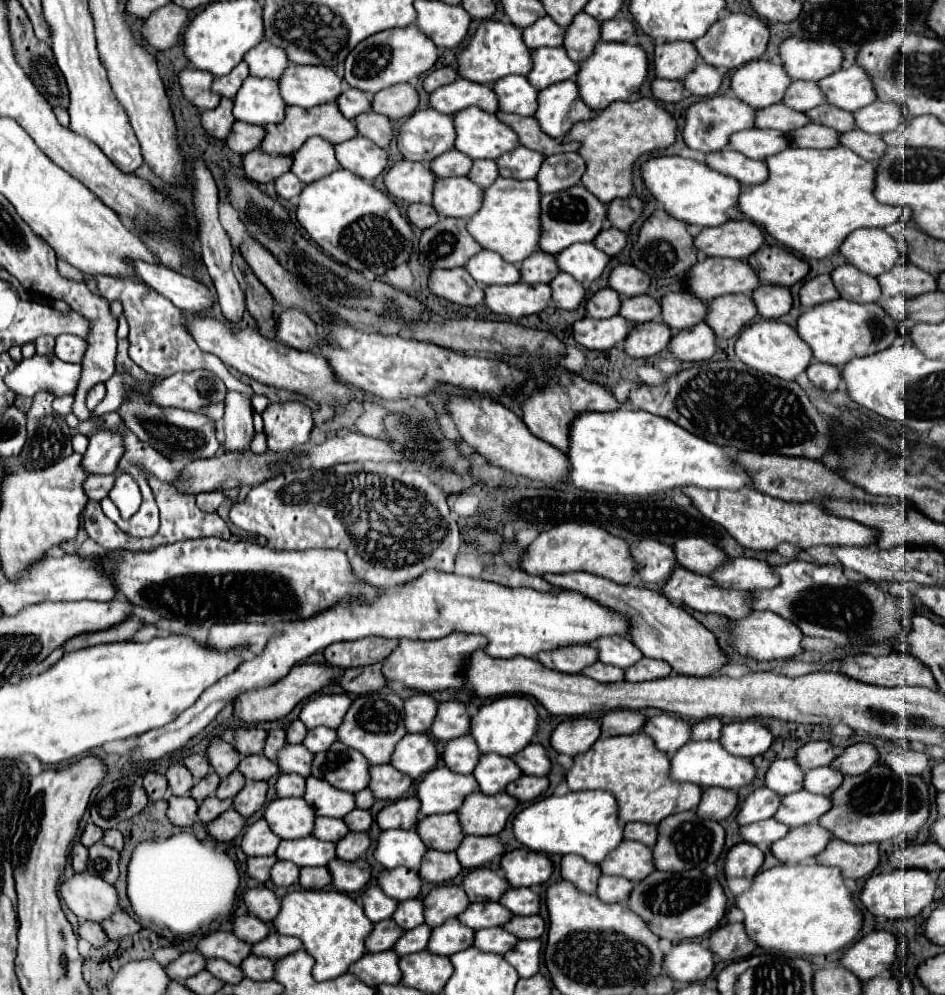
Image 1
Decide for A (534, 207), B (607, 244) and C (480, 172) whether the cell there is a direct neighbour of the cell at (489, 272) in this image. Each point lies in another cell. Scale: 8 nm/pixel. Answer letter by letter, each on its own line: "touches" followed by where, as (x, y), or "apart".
A: touches (501, 256)
B: apart
C: apart

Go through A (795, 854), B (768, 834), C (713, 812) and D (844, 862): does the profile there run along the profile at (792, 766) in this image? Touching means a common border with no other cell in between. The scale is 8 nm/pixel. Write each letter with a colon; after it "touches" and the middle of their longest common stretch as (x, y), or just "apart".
A: apart
B: apart
C: apart
D: apart

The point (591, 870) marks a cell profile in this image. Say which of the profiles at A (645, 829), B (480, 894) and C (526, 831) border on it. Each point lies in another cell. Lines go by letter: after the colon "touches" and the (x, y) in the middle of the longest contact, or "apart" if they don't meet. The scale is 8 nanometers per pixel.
A: apart
B: apart
C: touches (582, 856)

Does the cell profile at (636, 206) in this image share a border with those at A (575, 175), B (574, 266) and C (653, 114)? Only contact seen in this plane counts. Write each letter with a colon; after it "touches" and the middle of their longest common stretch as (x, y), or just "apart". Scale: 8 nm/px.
A: apart
B: apart
C: touches (620, 198)

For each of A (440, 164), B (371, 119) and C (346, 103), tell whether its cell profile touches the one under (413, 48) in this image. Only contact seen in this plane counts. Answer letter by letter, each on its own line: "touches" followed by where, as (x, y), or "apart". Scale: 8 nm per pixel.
A: apart
B: apart
C: touches (359, 90)

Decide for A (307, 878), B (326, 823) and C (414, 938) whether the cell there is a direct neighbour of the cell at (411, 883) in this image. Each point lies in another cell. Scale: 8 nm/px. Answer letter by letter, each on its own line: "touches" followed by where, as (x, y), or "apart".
A: apart
B: apart
C: apart

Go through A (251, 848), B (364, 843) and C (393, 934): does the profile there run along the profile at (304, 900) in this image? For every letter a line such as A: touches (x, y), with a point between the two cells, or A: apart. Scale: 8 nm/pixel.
A: apart
B: apart
C: touches (368, 937)

